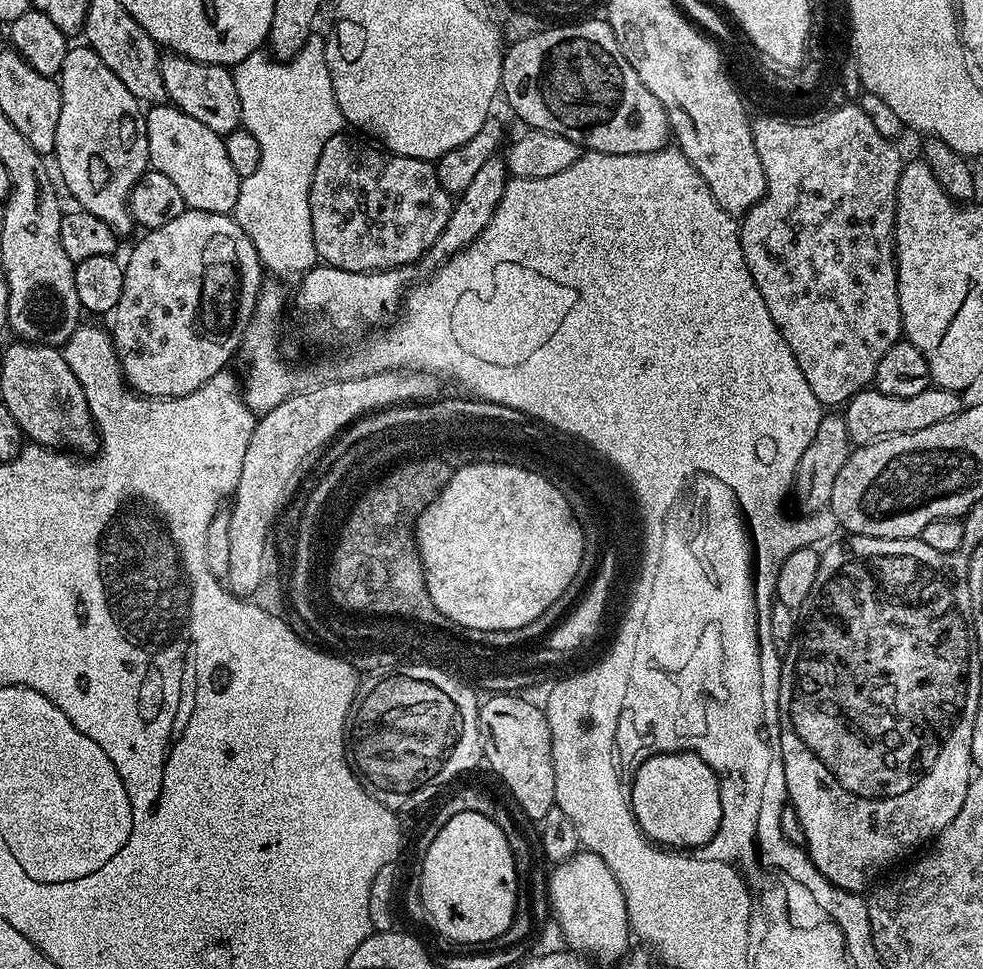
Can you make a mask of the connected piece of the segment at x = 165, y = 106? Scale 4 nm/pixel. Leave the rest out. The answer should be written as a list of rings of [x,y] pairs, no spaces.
[[[168,102],[149,107],[144,121],[151,171],[166,174],[166,178],[178,186],[178,194],[182,194],[185,205],[191,211],[232,214],[238,202],[242,177],[230,163],[224,137]]]

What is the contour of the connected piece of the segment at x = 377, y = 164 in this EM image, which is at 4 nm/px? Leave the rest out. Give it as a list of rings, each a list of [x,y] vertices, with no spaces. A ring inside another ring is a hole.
[[[336,135],[322,147],[313,182],[310,183],[310,221],[319,259],[327,267],[351,272],[384,272],[388,268],[415,265],[415,260],[423,261],[434,242],[446,230],[454,203],[453,197],[442,190],[442,182],[438,182],[435,163],[396,156],[355,135],[346,135]]]

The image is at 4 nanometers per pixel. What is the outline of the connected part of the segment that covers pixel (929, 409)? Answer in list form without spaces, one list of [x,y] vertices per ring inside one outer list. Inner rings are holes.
[[[929,386],[922,394],[914,394],[914,398],[890,398],[890,394],[882,394],[875,390],[857,392],[848,401],[842,415],[846,422],[846,430],[850,434],[853,445],[869,444],[882,436],[910,434],[918,430],[926,430],[926,426],[934,426],[938,422],[946,422],[946,418],[954,418],[966,407],[965,397],[954,390]]]

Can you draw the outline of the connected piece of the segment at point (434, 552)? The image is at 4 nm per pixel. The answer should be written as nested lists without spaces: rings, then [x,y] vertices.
[[[477,462],[464,464],[456,469],[444,488],[425,505],[424,511],[415,521],[414,537],[425,574],[425,586],[428,588],[433,605],[442,615],[453,620],[458,626],[472,628],[475,632],[482,633],[486,630],[518,630],[534,622],[534,618],[538,618],[566,590],[571,578],[578,571],[579,563],[582,562],[584,548],[583,531],[580,529],[579,522],[576,521],[576,516],[567,498],[542,474],[520,468],[517,464]]]

